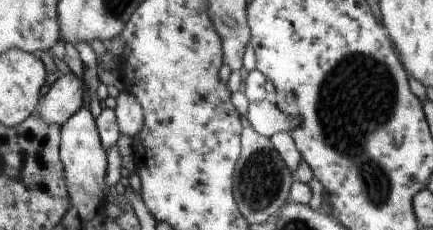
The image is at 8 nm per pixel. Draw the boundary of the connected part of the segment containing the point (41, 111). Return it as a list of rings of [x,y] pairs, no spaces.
[[[76,74],[63,75],[51,85],[46,97],[42,97],[36,114],[47,122],[61,126],[84,107],[85,90],[83,81]]]

